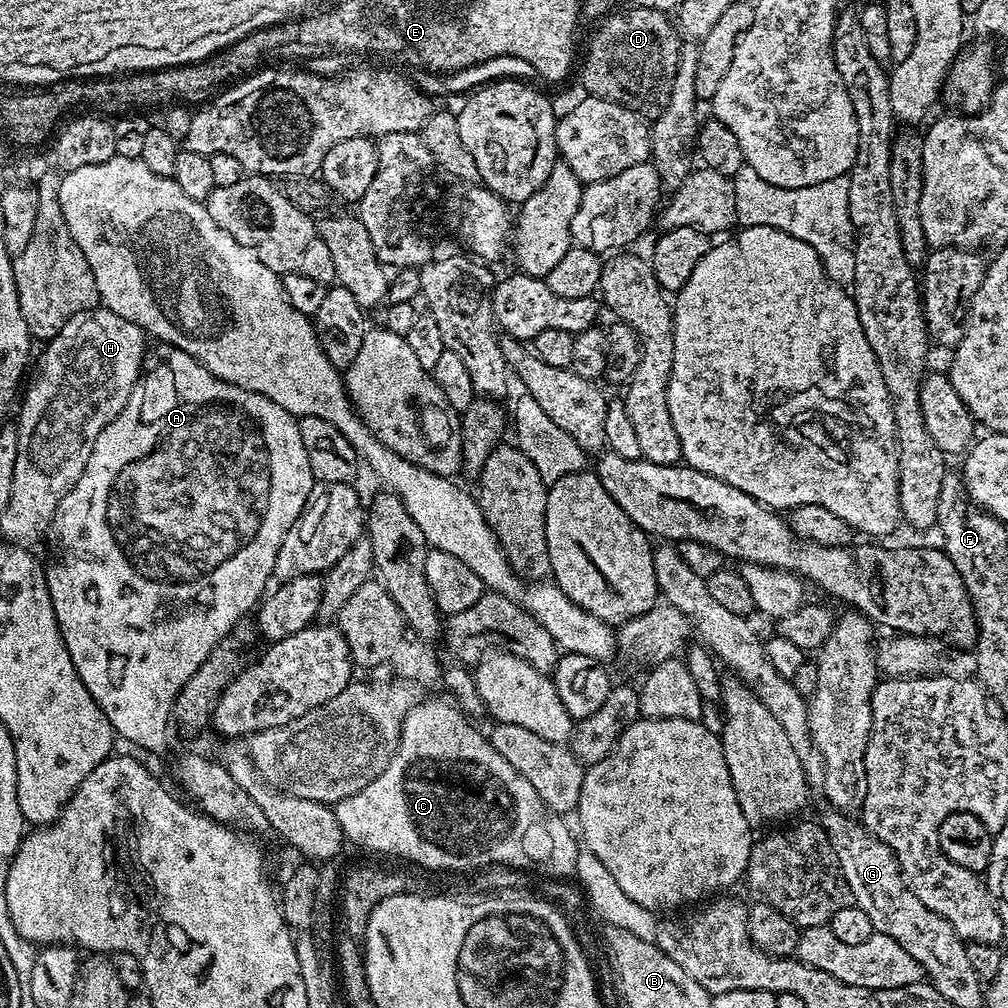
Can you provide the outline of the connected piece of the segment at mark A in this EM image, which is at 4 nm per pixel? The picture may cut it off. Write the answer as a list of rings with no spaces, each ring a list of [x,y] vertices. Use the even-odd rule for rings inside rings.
[[[160,346],[157,349],[156,361],[147,365],[118,418],[114,418],[114,422],[110,422],[110,426],[98,434],[86,462],[86,470],[82,470],[82,478],[78,478],[62,502],[58,502],[52,526],[46,533],[48,560],[46,559],[44,577],[60,633],[74,662],[74,670],[78,670],[78,678],[82,678],[94,702],[98,702],[102,714],[106,714],[113,733],[119,739],[121,736],[122,739],[137,744],[144,752],[160,754],[168,744],[168,724],[170,728],[173,719],[172,707],[176,704],[182,686],[186,686],[186,682],[190,682],[190,674],[194,674],[194,670],[206,662],[210,650],[214,650],[214,646],[231,633],[228,631],[248,611],[251,613],[259,605],[269,587],[268,580],[273,579],[278,546],[282,546],[282,538],[286,538],[290,526],[294,526],[304,512],[314,481],[310,458],[306,458],[306,446],[302,446],[297,417],[291,416],[282,410],[282,406],[270,402],[270,398],[262,394],[219,380],[213,372],[206,370],[193,356],[180,348]]]

